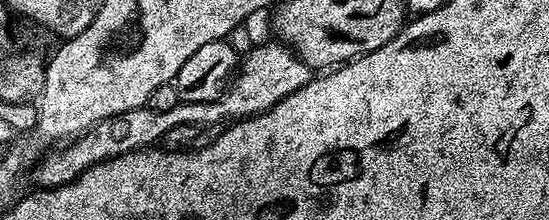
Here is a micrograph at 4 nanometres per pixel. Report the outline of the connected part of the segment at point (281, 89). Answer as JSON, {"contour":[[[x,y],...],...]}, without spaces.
{"contour":[[[279,41],[264,43],[256,47],[248,56],[243,56],[238,70],[228,88],[220,98],[205,103],[179,103],[174,109],[159,111],[150,106],[130,109],[121,115],[106,117],[98,121],[85,135],[65,142],[59,149],[52,149],[48,156],[35,164],[37,188],[61,187],[72,183],[83,171],[88,171],[95,163],[125,155],[131,151],[142,151],[151,148],[163,135],[176,131],[179,127],[212,127],[215,123],[227,124],[237,119],[248,119],[251,115],[260,115],[266,109],[278,105],[282,97],[290,97],[302,85],[306,85],[314,77],[313,68],[307,67],[291,47]]]}

